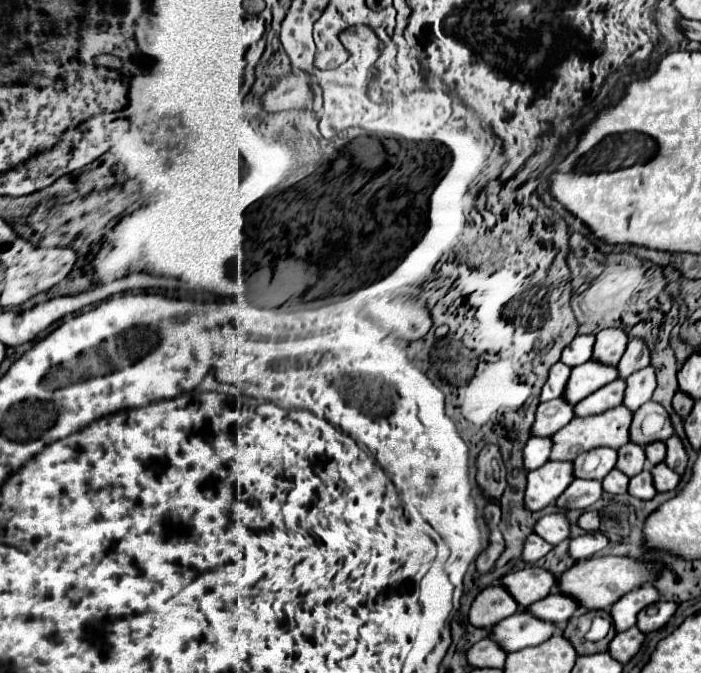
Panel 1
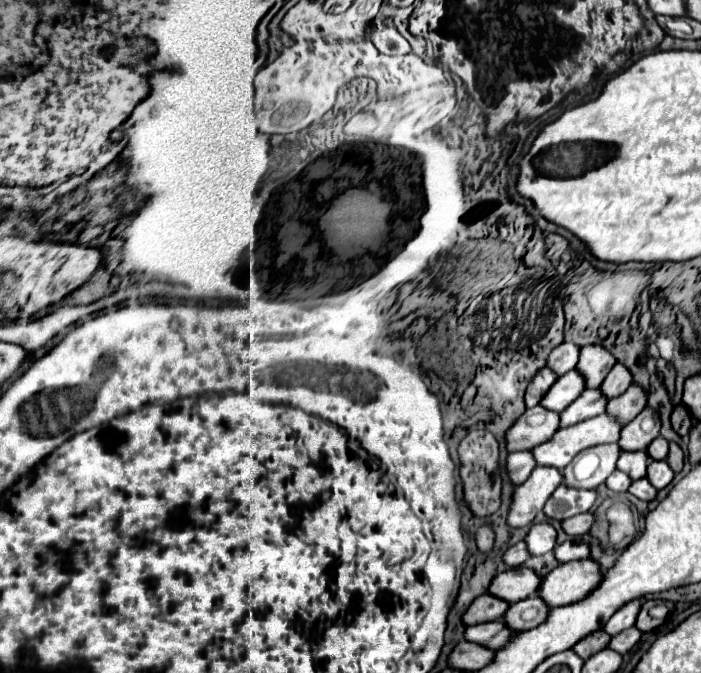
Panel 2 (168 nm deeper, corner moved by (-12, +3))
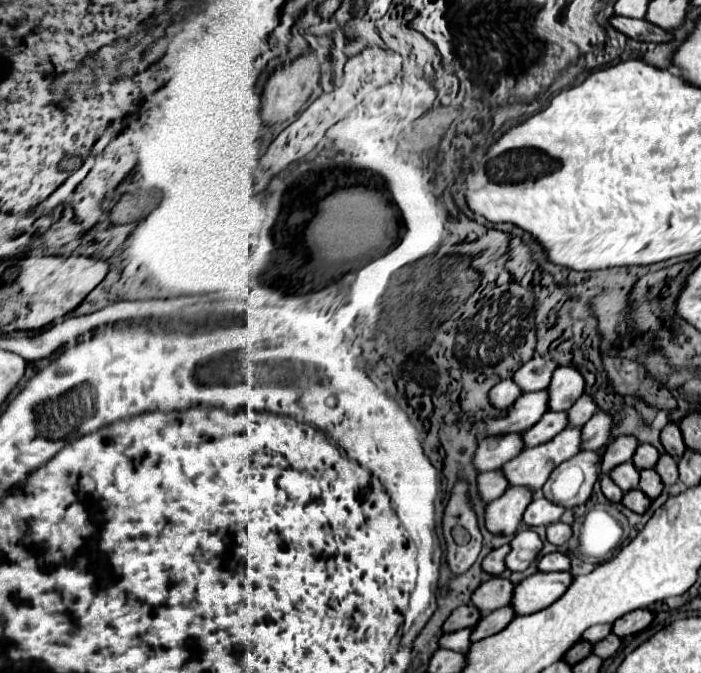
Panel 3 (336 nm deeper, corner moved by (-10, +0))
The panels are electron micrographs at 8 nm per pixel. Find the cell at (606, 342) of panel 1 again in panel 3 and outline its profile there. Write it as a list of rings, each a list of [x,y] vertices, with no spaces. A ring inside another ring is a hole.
[[[558,367],[550,379],[548,411],[568,411],[584,391],[584,379],[574,367]]]

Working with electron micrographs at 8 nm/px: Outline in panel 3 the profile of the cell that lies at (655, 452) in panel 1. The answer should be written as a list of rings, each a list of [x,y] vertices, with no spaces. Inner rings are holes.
[[[638,445],[634,457],[632,457],[632,463],[638,471],[642,469],[652,469],[654,463],[658,461],[658,451],[652,447],[652,445]]]

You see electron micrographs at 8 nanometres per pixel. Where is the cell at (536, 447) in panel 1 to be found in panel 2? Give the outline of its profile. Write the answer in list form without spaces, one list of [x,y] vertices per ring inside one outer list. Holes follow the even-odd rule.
[[[522,450],[522,452],[512,452],[506,460],[506,468],[510,474],[510,480],[514,484],[524,484],[532,470],[536,468],[536,460],[532,450]]]

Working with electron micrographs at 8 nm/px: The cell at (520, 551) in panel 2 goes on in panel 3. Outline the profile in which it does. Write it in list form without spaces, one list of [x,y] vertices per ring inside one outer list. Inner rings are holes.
[[[508,545],[490,551],[490,553],[484,557],[484,561],[482,561],[482,569],[484,569],[486,573],[490,573],[490,575],[500,575],[500,573],[506,569],[506,567],[504,567],[504,557],[508,555],[508,551],[510,551]]]

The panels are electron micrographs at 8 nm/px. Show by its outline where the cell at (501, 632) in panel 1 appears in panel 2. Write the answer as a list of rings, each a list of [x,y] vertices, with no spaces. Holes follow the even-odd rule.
[[[494,620],[494,622],[484,622],[484,624],[476,624],[476,626],[468,626],[466,630],[466,640],[482,644],[486,648],[492,650],[500,650],[504,648],[512,638],[514,638],[514,630],[506,626],[504,620]]]

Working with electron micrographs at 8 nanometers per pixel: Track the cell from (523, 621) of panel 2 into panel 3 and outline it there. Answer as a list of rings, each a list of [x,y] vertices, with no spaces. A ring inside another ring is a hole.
[[[500,607],[488,615],[482,615],[480,621],[476,623],[472,635],[470,635],[470,641],[480,641],[484,637],[490,637],[490,635],[496,635],[498,631],[502,631],[506,627],[506,623],[510,623],[510,619],[514,617],[514,611],[512,607]]]

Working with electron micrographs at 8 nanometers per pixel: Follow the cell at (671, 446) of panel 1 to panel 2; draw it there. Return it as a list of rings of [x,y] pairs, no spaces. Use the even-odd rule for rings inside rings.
[[[672,442],[672,444],[670,444],[668,464],[672,466],[672,470],[674,470],[674,472],[680,472],[680,470],[682,470],[682,466],[684,466],[684,452],[682,452],[682,448],[680,448],[676,442]]]

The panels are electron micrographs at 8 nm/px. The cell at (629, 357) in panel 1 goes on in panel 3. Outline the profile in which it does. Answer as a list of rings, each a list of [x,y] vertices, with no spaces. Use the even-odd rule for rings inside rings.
[[[582,395],[566,413],[568,413],[568,425],[566,427],[580,427],[584,425],[596,411],[596,403],[590,395]]]

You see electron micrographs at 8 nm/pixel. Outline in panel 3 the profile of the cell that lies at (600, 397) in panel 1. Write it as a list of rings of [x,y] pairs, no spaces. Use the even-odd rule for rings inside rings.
[[[546,413],[534,427],[530,427],[526,433],[522,433],[524,449],[536,447],[540,443],[546,443],[554,435],[558,435],[566,427],[566,413]]]

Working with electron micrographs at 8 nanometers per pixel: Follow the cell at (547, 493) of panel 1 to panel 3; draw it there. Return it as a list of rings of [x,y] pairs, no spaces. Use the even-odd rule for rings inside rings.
[[[510,487],[502,497],[490,501],[484,513],[484,525],[494,535],[514,535],[520,521],[522,511],[528,507],[532,499],[530,489],[526,487]]]

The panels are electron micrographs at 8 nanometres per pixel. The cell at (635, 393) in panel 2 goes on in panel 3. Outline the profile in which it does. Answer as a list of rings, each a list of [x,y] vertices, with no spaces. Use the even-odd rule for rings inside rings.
[[[598,411],[580,431],[582,437],[582,451],[596,451],[602,445],[608,443],[610,439],[610,429],[612,429],[612,417],[606,415],[604,411]]]

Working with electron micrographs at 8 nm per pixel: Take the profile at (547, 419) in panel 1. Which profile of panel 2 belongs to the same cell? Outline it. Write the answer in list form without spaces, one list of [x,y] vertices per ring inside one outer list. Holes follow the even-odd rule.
[[[542,406],[530,408],[506,432],[508,450],[510,452],[532,450],[538,444],[550,440],[558,428],[560,428],[560,414],[558,412],[546,410]]]

